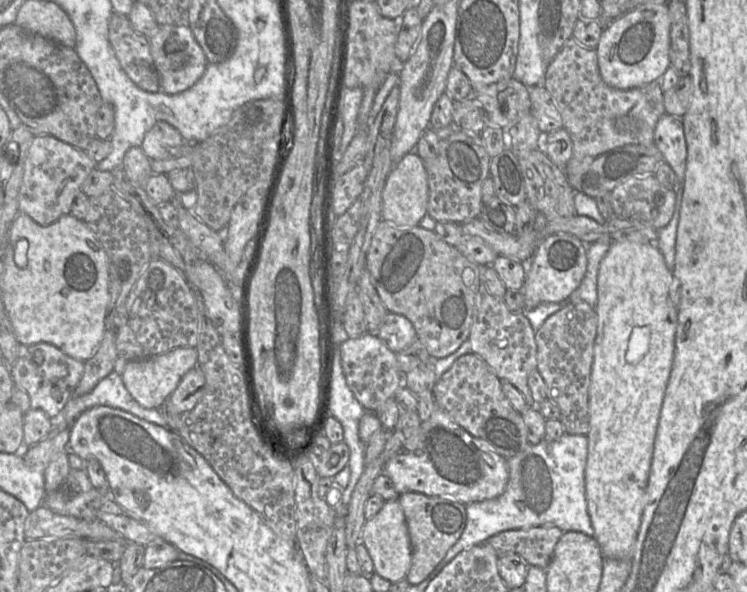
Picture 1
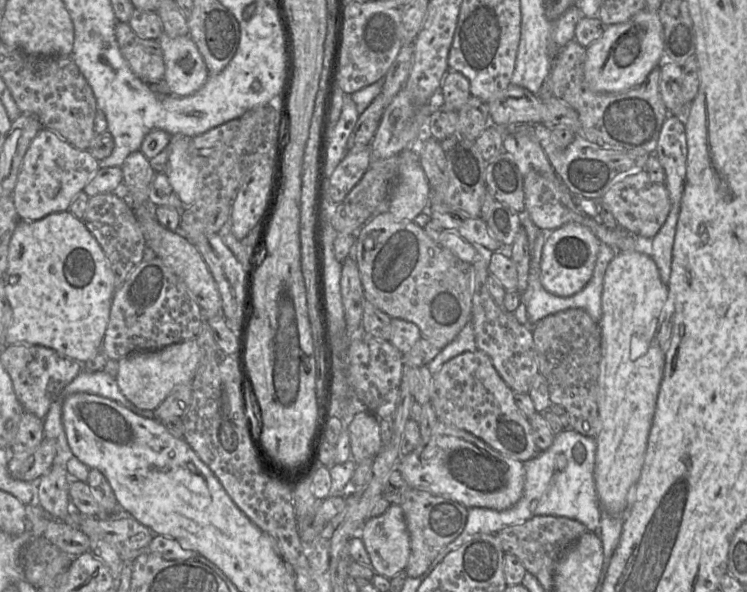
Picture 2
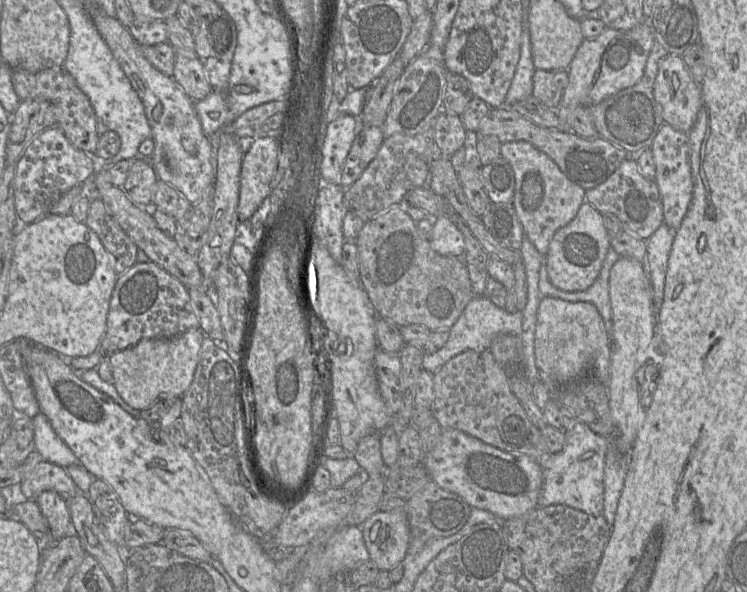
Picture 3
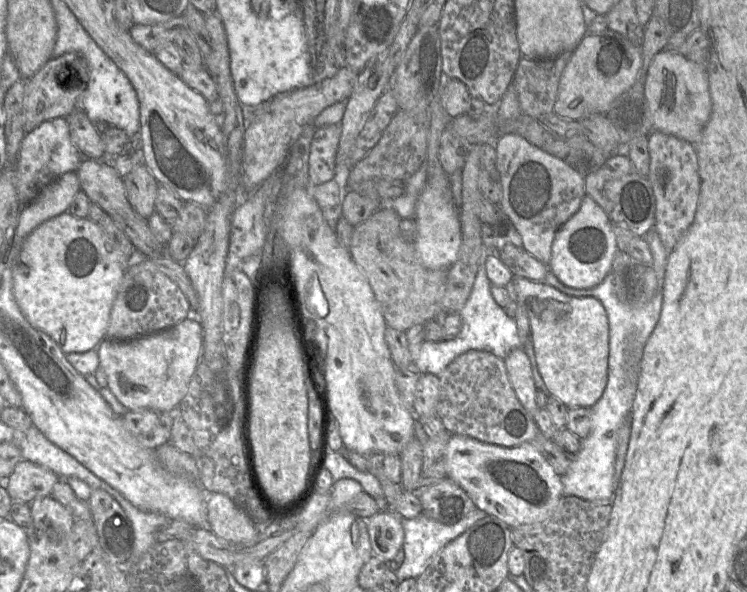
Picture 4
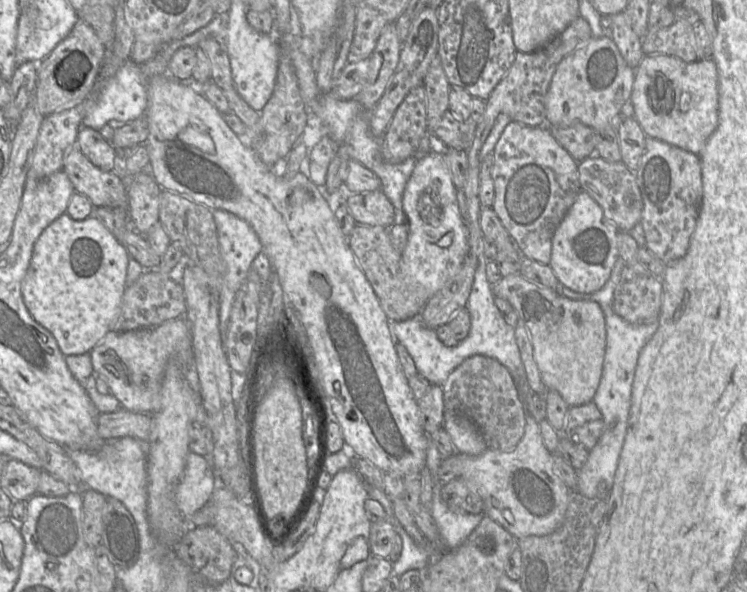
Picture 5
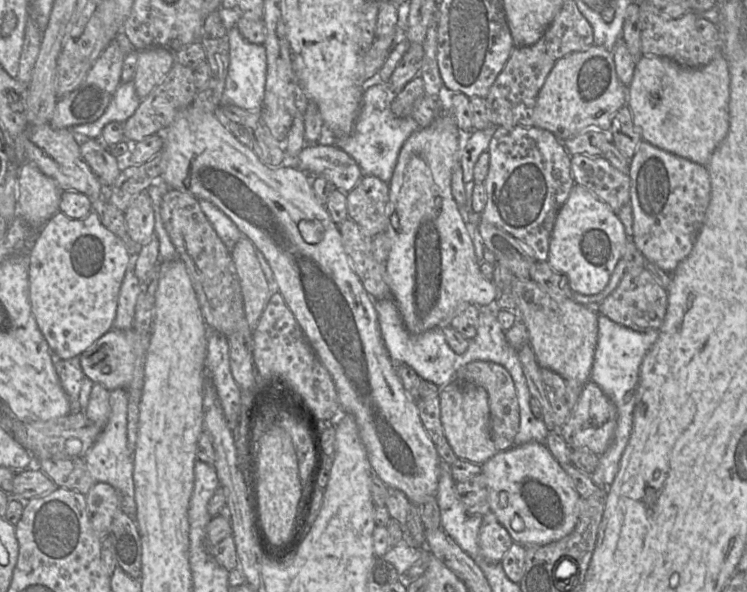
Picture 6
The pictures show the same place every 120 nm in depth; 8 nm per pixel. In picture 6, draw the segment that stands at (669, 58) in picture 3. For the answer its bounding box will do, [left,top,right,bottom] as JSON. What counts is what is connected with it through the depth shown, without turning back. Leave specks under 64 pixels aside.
[627,54,730,166]

